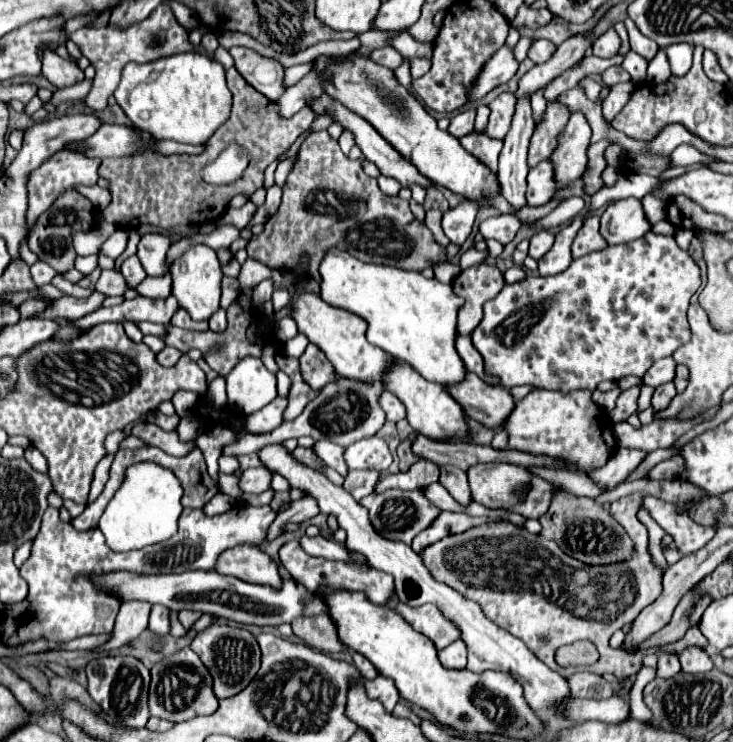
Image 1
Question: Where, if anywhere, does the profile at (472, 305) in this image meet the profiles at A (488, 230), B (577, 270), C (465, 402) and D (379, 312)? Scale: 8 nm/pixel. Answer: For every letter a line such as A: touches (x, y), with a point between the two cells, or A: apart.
A: apart
B: touches (482, 309)
C: apart
D: touches (459, 307)

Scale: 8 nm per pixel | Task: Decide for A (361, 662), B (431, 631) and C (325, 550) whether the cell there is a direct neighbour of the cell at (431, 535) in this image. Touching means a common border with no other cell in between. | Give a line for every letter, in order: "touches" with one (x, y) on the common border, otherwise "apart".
A: apart
B: apart
C: apart

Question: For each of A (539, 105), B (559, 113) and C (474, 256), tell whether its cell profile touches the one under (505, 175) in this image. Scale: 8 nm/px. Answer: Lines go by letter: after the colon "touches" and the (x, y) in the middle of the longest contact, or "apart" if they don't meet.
A: touches (531, 112)
B: touches (528, 147)
C: apart

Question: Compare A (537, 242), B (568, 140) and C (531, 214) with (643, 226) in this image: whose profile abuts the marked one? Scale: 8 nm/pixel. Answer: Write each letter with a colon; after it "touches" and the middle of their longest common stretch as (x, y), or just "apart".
A: apart
B: apart
C: apart

